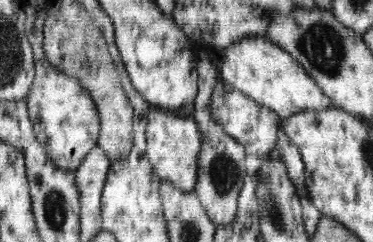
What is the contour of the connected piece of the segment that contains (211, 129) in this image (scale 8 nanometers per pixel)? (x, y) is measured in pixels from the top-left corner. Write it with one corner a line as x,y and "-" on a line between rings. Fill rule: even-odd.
198,53
196,60
198,71
198,94
194,100
194,113
192,117
198,123
202,133
201,149
198,153
198,170
195,184
195,193
202,203
206,214
212,219
215,226
228,226
234,224
236,216
237,198
244,184
247,172
247,154
244,146
234,137
228,135
222,125
212,115
212,94
218,80
220,80
217,66
206,58
206,54

